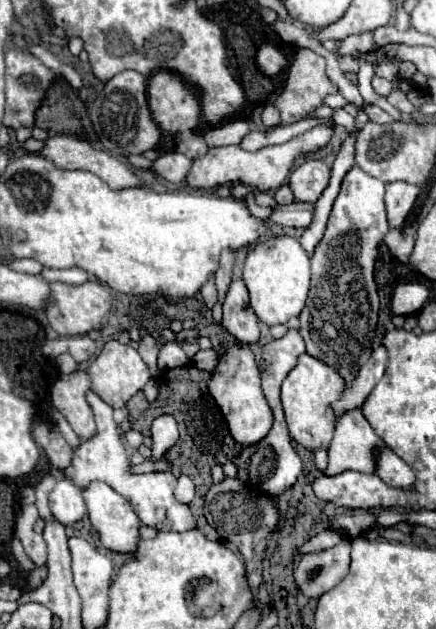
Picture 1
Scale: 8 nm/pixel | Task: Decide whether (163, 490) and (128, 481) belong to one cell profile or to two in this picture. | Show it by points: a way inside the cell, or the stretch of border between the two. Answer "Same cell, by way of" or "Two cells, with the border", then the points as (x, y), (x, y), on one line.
Same cell, by way of (145, 487)

